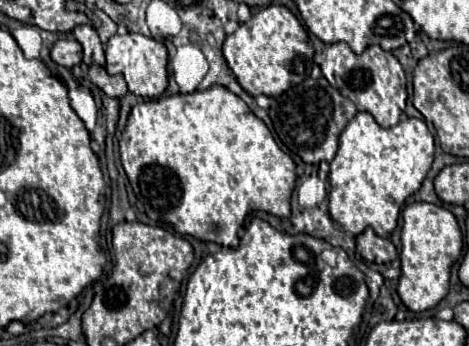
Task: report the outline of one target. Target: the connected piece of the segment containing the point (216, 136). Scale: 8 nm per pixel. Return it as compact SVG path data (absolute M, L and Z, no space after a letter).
M211 85L205 91L193 91L193 93L187 93L187 95L179 93L179 95L159 97L159 99L151 99L151 101L143 101L143 103L135 105L131 115L129 115L129 121L125 125L125 131L123 131L121 139L119 139L119 153L121 153L121 165L123 165L123 169L125 169L127 177L129 177L133 193L143 203L147 217L151 221L155 221L157 225L167 227L167 229L171 229L171 231L175 231L179 235L191 235L191 237L195 237L199 241L213 241L213 243L219 243L223 247L237 249L237 245L239 245L239 235L237 233L243 227L245 217L251 211L259 209L259 211L271 213L271 215L281 217L281 219L287 219L289 213L291 213L289 199L291 199L291 193L293 193L293 187L295 187L295 181L297 181L293 159L279 149L279 145L275 143L275 139L273 139L271 131L267 129L267 125L249 111L245 101L239 99L229 89L225 89L223 85Z

